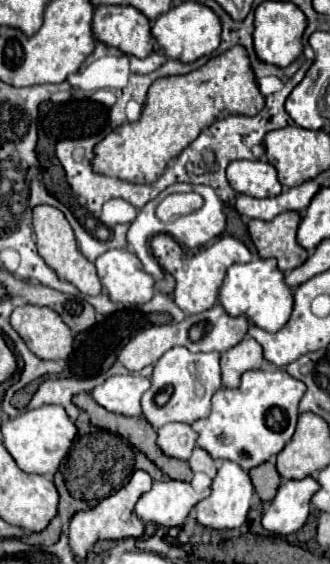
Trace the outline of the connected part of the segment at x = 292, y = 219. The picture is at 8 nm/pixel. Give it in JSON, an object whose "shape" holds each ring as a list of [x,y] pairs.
{"shape":[[[282,212],[272,220],[250,220],[248,234],[260,258],[276,258],[280,272],[290,272],[306,262],[308,252],[296,242],[300,216],[296,212]]]}

